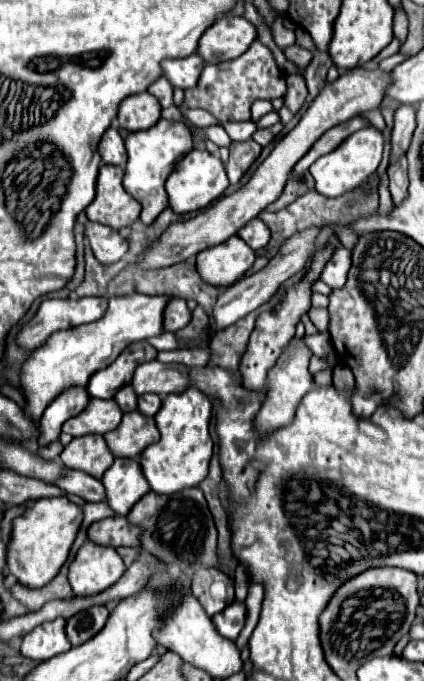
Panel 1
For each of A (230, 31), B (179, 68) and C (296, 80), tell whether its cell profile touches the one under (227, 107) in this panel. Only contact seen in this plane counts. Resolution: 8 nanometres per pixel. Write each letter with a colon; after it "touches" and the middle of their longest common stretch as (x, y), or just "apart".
A: touches (233, 57)
B: touches (198, 78)
C: touches (286, 85)

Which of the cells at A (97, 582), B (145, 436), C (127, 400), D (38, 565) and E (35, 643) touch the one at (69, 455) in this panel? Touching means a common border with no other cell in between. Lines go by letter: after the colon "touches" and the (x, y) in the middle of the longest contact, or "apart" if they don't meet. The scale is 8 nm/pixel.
A: apart
B: touches (108, 447)
C: apart
D: apart
E: apart

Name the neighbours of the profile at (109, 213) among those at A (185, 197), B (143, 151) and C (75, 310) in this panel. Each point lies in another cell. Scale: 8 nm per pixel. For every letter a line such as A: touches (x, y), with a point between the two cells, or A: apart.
A: apart
B: touches (130, 194)
C: apart

